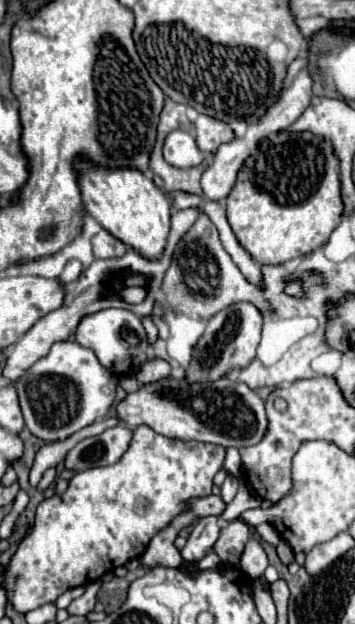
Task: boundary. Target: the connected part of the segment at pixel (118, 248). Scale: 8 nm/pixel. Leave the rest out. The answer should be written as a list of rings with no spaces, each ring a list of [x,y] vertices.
[[[101,230],[91,238],[95,258],[119,258],[127,252],[127,246],[119,242],[115,236],[111,236],[107,230]]]

